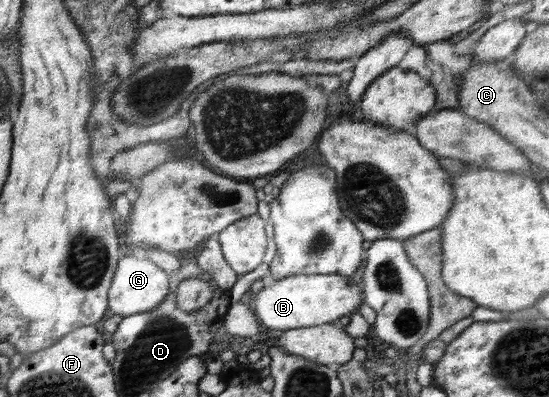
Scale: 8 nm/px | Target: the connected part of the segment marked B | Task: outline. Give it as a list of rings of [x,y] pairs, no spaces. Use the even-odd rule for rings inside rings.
[[[293,274],[281,280],[272,280],[269,276],[263,279],[265,287],[253,298],[253,312],[258,322],[267,330],[288,331],[294,328],[319,326],[327,322],[335,322],[341,316],[351,314],[361,306],[361,287],[354,283],[352,276],[343,275],[301,275]]]

